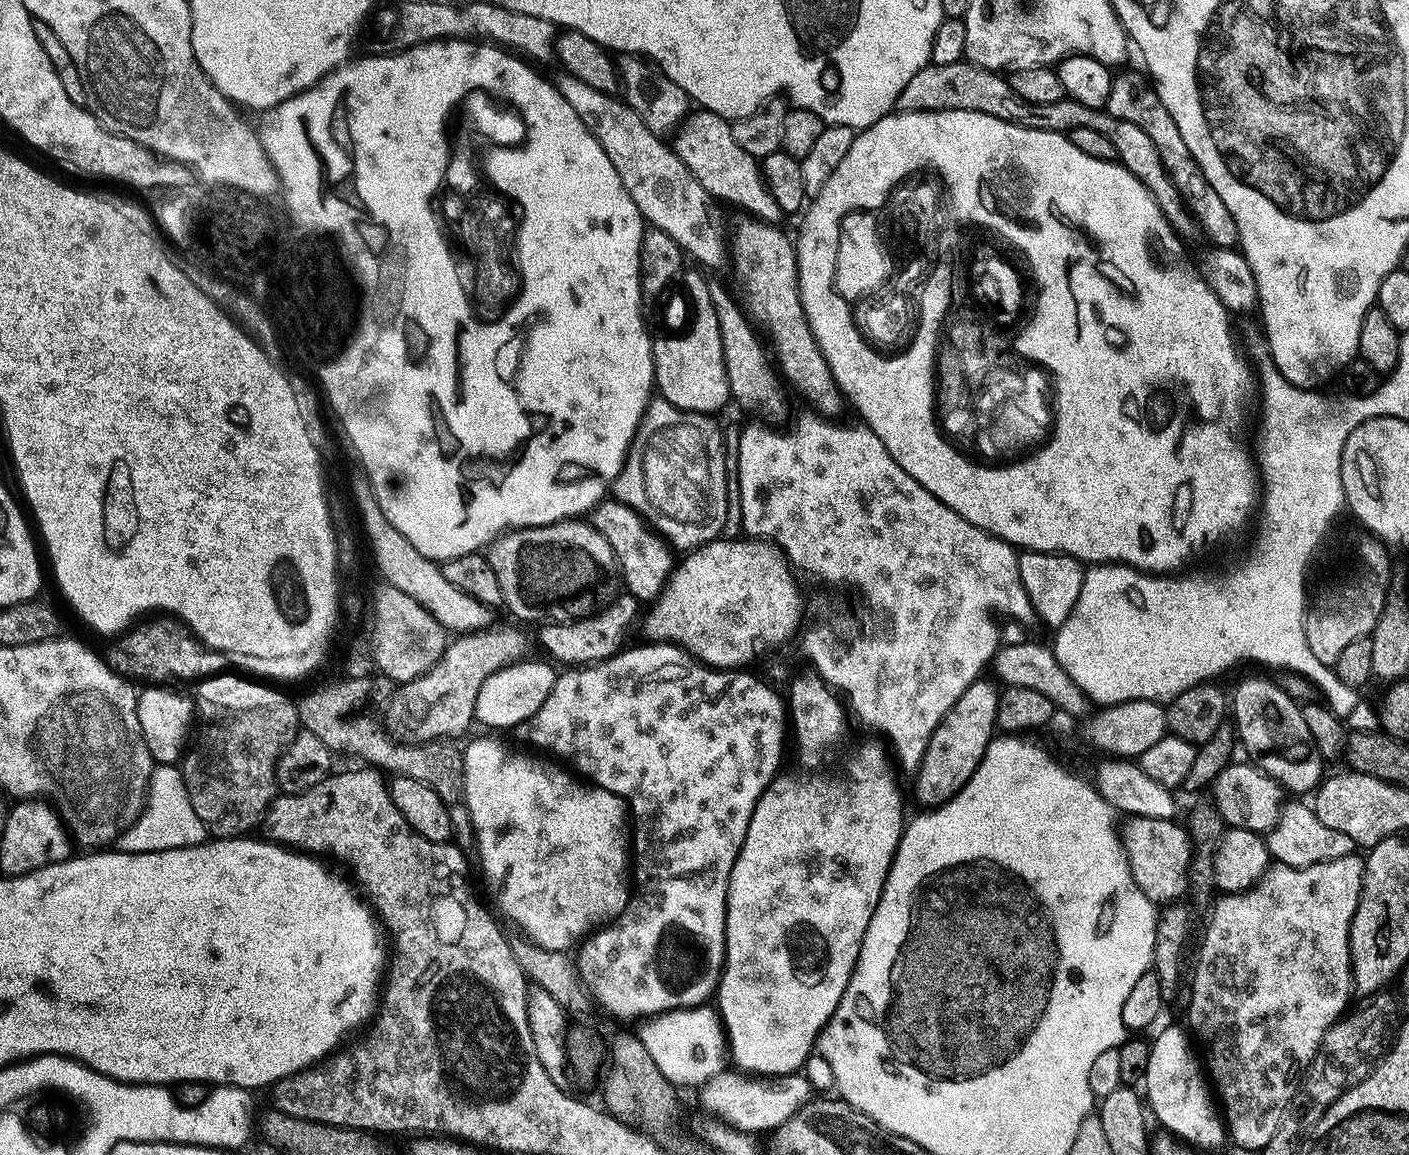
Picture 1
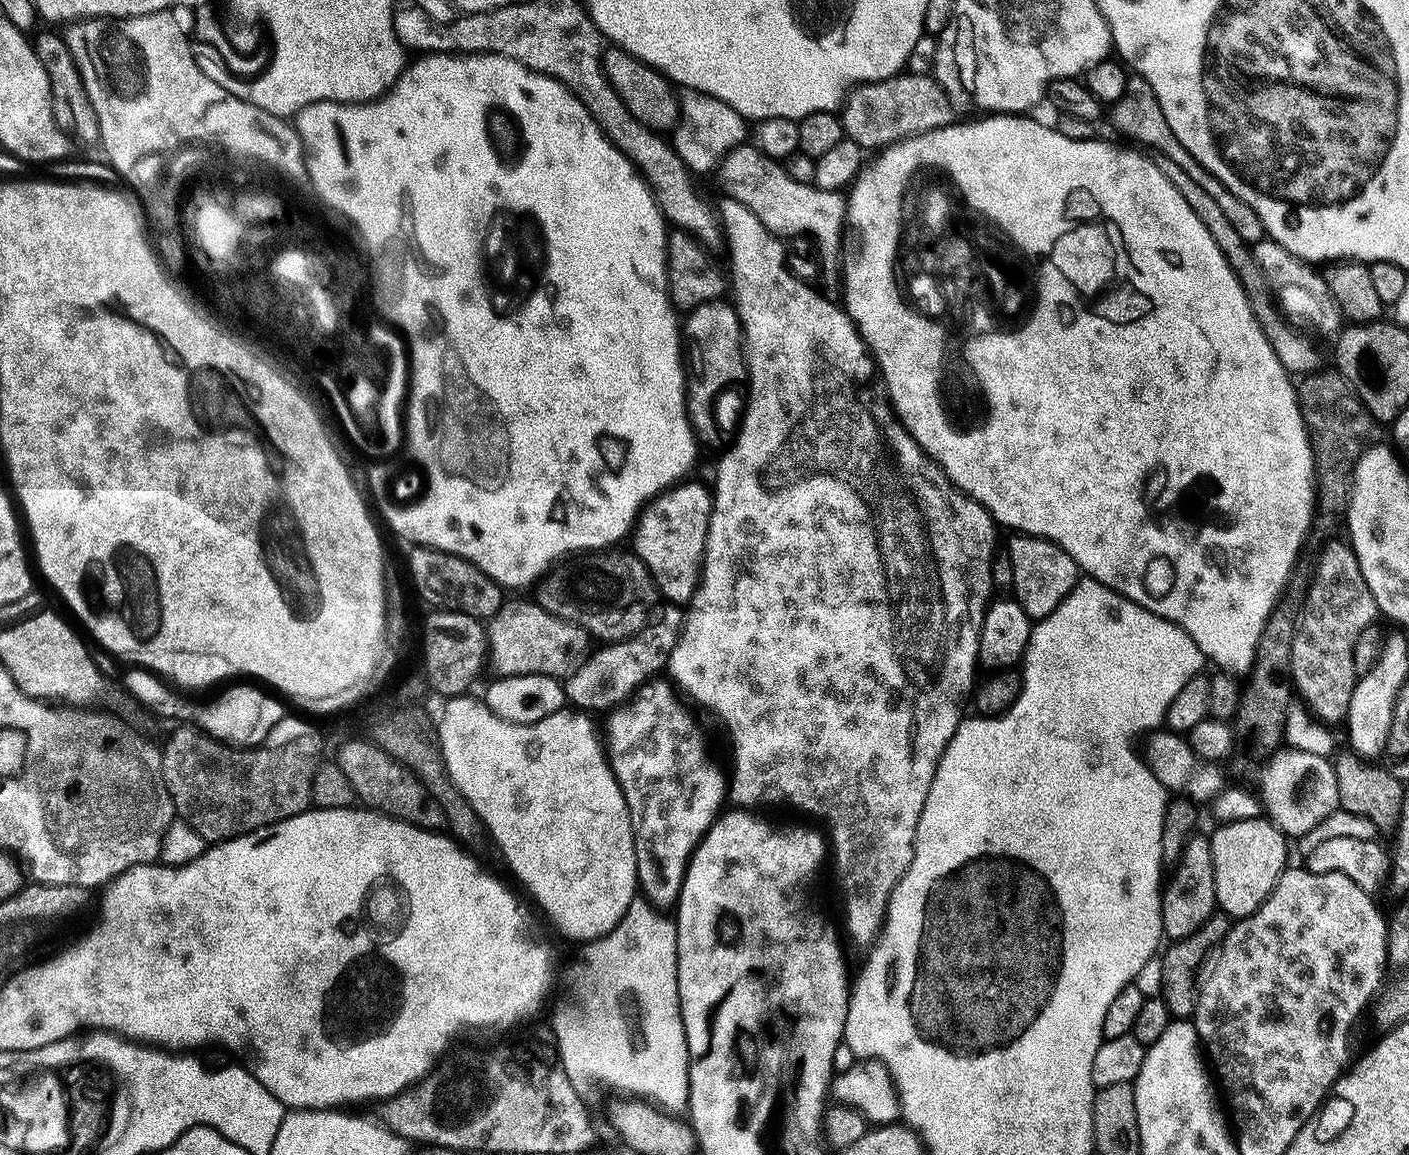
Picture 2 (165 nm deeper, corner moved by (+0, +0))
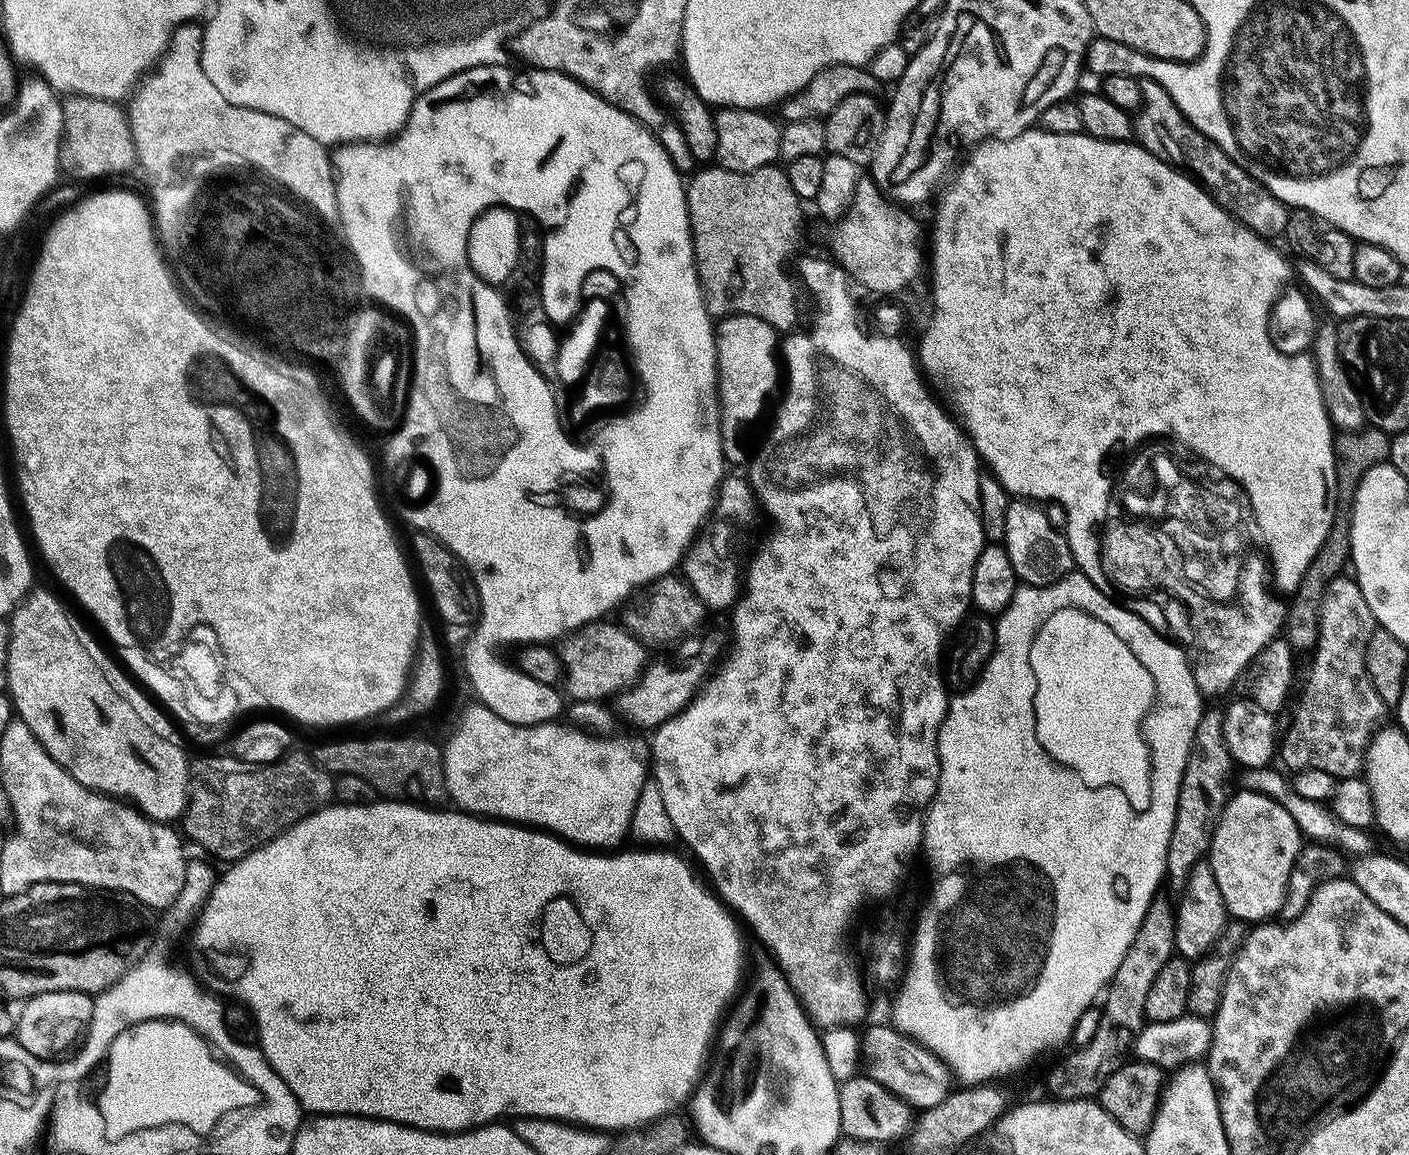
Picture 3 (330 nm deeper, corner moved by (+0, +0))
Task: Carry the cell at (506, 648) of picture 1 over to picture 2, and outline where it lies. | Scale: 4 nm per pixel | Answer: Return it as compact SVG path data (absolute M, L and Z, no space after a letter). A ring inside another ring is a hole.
M528 600L505 603L503 610L487 621L488 664L496 667L500 678L547 678L563 682L588 659L589 634L585 628L566 622Z

